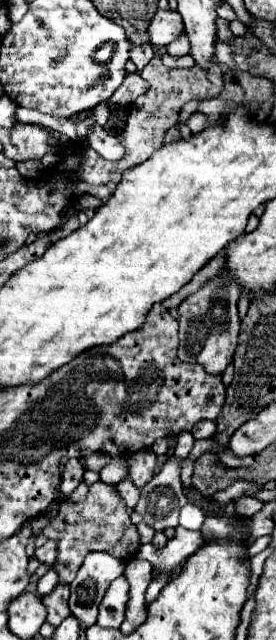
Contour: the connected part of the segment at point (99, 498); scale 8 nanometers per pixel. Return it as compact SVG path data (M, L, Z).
M95 482L85 500L77 504L63 504L59 514L47 524L43 530L47 538L57 538L59 548L57 548L57 562L55 570L59 572L59 582L71 582L75 578L75 572L79 570L85 554L99 550L105 552L113 548L113 556L117 558L131 558L133 552L139 548L139 534L135 524L131 522L129 514L125 512L125 502L117 494L115 486L105 484L105 482Z

